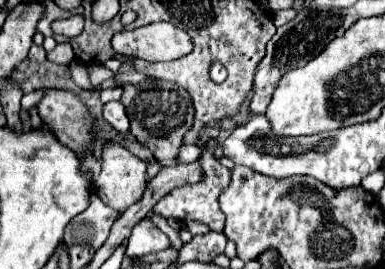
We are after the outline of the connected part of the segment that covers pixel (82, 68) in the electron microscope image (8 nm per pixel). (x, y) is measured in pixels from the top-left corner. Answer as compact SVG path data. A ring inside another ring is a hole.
M75 60L73 64L69 64L69 70L71 70L71 76L73 76L73 81L75 84L84 90L93 90L93 86L89 80L86 64L79 64L79 62Z

